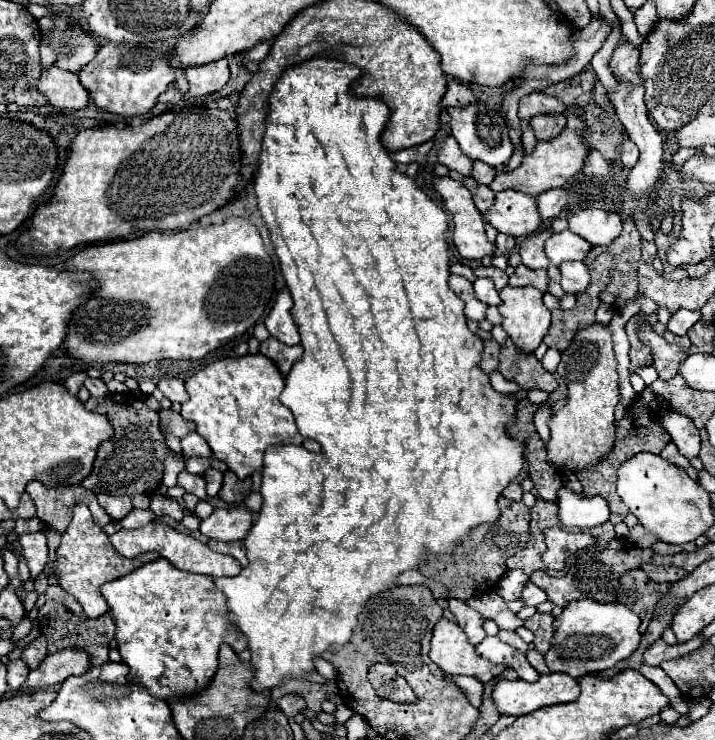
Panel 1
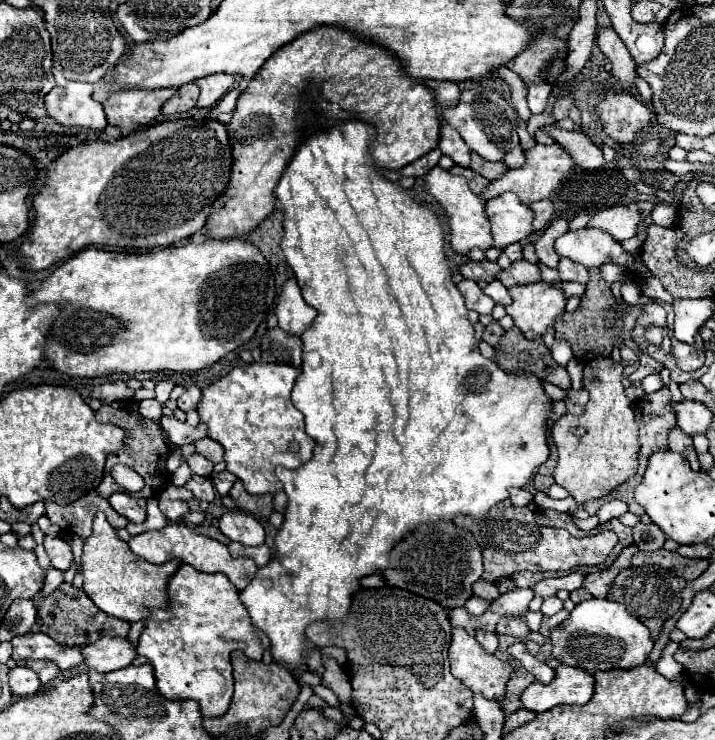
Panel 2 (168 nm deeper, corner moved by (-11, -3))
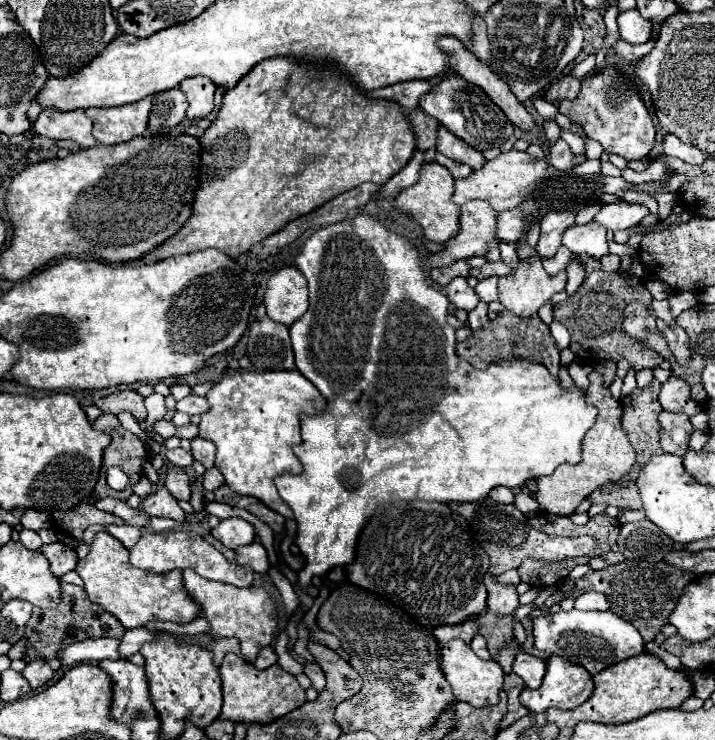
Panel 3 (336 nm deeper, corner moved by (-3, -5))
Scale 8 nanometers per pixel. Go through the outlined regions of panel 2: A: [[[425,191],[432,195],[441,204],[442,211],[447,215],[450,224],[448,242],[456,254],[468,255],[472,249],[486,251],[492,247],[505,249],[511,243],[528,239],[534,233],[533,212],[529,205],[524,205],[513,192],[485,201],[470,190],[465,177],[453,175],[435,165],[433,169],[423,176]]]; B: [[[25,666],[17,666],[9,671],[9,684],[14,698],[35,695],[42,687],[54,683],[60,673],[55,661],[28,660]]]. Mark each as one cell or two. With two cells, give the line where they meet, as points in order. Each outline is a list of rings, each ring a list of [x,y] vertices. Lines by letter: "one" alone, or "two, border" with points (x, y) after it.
A: two, border (485, 201), (484, 208), (490, 226), (493, 246)
B: two, border (25, 666), (37, 676), (42, 686)

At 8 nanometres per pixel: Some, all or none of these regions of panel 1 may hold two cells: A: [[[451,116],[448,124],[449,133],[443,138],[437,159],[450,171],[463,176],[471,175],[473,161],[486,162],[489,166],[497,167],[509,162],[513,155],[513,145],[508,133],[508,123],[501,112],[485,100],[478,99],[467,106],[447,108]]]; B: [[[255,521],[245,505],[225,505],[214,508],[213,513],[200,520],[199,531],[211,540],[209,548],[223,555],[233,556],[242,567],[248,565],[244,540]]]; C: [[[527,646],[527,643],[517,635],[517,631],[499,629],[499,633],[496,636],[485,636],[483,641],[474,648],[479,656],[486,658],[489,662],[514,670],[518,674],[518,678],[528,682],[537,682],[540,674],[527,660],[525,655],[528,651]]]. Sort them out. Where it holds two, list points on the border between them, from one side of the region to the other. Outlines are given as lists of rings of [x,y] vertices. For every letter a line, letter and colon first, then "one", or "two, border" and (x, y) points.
A: two, border (448, 133), (454, 137), (460, 149), (472, 161)
B: two, border (211, 539), (222, 541), (241, 539), (243, 541)
C: two, border (496, 636), (510, 645), (524, 653)

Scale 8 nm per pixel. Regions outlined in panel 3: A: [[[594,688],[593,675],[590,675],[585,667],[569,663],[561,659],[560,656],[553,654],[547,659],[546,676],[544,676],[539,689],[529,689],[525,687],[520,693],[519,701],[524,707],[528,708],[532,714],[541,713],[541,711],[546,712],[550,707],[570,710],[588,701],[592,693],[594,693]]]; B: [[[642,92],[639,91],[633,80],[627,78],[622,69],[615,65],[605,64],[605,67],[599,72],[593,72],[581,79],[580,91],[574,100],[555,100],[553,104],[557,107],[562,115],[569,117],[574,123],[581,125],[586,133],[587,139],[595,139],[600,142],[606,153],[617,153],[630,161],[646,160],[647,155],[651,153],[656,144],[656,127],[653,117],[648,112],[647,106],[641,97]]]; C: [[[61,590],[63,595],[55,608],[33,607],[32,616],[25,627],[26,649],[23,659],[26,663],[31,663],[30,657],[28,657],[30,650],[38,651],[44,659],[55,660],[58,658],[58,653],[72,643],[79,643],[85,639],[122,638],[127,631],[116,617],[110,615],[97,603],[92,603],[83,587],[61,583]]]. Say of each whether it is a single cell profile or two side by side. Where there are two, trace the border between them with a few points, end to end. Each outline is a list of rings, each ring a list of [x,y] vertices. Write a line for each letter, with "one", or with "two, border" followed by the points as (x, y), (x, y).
A: one
B: one
C: one

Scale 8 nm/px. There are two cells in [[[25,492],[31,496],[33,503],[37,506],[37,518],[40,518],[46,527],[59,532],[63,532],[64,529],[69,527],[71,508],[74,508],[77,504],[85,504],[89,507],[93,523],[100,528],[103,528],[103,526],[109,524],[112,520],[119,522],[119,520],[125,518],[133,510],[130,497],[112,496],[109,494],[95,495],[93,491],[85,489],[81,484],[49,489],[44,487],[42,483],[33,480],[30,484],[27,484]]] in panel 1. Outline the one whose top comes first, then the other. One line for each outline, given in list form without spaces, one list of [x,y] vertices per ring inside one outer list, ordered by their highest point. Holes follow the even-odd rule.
[[[33,480],[27,484],[25,492],[31,496],[37,506],[37,518],[40,518],[46,527],[59,532],[69,527],[71,508],[77,504],[85,504],[89,507],[93,523],[97,527],[103,528],[112,521],[111,516],[99,505],[97,495],[81,484],[49,489]]]
[[[98,494],[97,499],[101,508],[111,516],[112,520],[119,522],[122,518],[125,518],[131,510],[133,505],[131,504],[130,497],[112,496],[109,494]]]

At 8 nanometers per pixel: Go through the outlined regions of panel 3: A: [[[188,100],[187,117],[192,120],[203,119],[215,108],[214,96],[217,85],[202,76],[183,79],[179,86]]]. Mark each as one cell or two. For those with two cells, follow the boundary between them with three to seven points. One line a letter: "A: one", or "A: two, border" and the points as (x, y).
A: one

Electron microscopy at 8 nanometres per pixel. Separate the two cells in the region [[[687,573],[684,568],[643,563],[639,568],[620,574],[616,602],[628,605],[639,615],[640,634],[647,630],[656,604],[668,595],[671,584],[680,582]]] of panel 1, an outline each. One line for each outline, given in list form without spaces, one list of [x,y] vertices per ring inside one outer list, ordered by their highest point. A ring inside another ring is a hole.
[[[643,563],[640,567],[648,574],[653,582],[657,583],[673,584],[675,582],[680,582],[688,573],[684,568],[675,566],[657,566],[652,563]]]
[[[641,567],[620,574],[616,602],[628,605],[639,615],[640,634],[644,634],[653,618],[656,604],[668,595],[670,583],[657,583]]]

